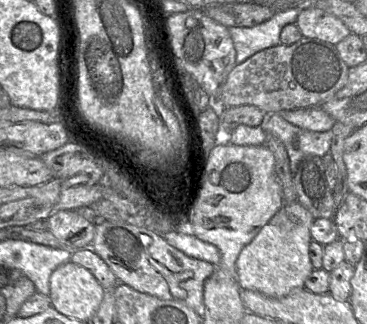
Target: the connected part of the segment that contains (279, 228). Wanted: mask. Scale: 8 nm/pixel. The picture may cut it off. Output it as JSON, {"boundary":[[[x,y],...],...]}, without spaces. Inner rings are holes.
{"boundary":[[[298,201],[284,204],[241,250],[236,260],[240,288],[273,298],[284,297],[293,290],[303,288],[305,280],[314,270],[309,255],[312,241],[310,227],[313,221],[312,214]]]}

